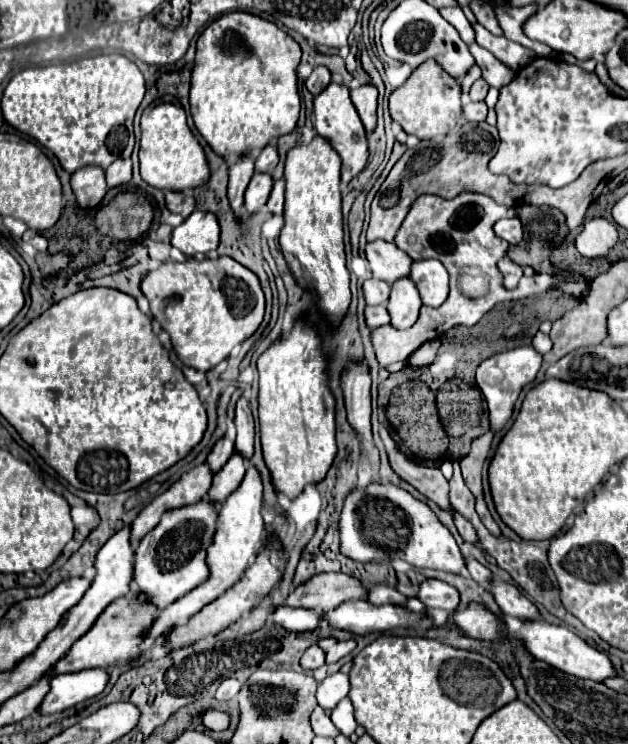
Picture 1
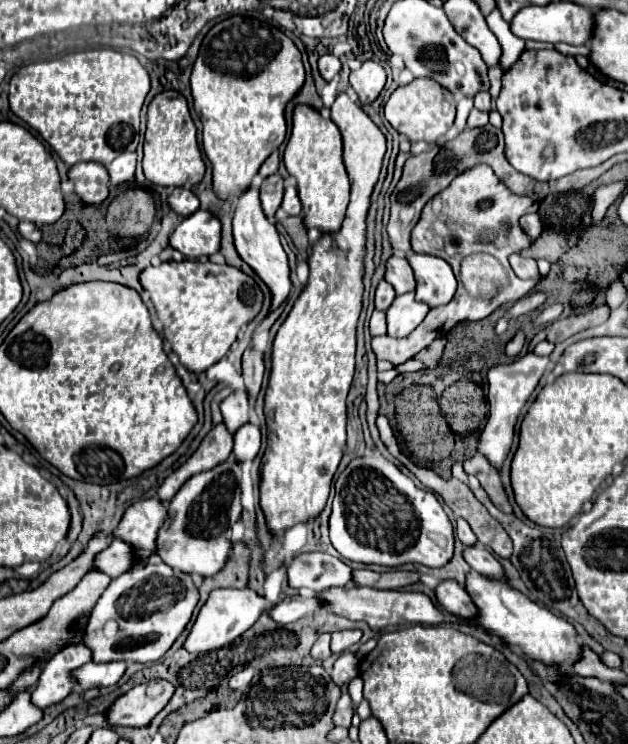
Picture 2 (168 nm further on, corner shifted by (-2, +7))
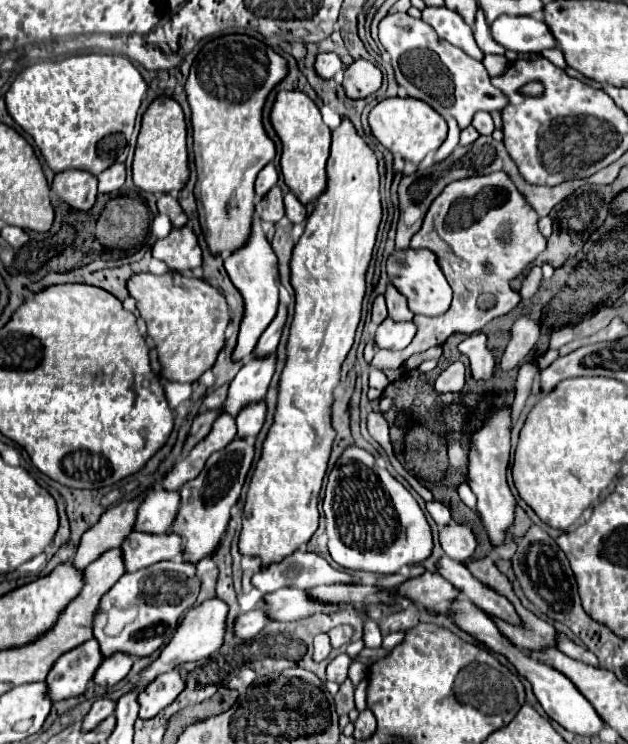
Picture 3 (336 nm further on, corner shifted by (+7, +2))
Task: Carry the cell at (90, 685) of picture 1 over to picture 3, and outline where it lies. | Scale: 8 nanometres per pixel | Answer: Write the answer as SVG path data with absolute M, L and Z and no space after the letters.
M112 654L96 670L94 682L100 686L114 686L130 672L132 664L134 664L134 660L128 654Z

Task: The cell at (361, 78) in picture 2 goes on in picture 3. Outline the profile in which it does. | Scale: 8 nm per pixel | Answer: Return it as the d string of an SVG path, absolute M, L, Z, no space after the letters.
M356 60L344 70L342 88L348 98L360 100L374 94L382 84L382 72L368 60Z

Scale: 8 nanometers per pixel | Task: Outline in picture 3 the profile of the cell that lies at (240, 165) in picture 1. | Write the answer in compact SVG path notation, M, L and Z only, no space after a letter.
M254 220L252 234L250 234L246 246L236 250L234 254L230 254L224 260L224 268L226 268L232 284L238 288L238 292L242 294L242 300L244 300L244 316L242 316L242 324L240 324L238 344L236 344L236 348L232 352L232 360L240 362L240 360L248 358L254 352L254 346L256 346L258 338L262 336L262 330L266 330L266 326L274 320L274 314L278 310L276 256L274 256L270 244L268 244L258 220Z

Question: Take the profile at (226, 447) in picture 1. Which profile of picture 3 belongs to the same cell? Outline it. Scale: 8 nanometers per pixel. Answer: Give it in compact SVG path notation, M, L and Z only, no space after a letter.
M268 354L266 358L252 358L250 362L246 362L230 384L228 398L224 402L226 412L238 414L246 406L246 402L256 402L264 398L274 376L274 370L276 354Z

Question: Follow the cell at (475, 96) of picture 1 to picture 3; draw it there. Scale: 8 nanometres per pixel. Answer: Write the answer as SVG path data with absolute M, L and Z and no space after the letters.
M478 112L478 114L474 116L472 126L474 126L480 134L484 134L484 136L490 136L490 134L494 132L494 122L492 122L492 116L490 116L488 112Z

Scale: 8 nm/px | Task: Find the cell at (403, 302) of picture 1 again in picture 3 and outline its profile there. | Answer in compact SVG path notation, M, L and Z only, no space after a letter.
M386 318L374 336L376 348L386 348L386 350L404 350L416 334L414 322L394 322L392 318Z

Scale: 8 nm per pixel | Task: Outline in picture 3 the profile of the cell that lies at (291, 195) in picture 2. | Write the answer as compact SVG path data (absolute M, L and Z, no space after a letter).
M288 192L284 196L284 204L286 204L286 216L288 216L288 220L292 220L294 224L306 220L306 216L308 216L306 206L302 202L298 202L298 198L292 192Z

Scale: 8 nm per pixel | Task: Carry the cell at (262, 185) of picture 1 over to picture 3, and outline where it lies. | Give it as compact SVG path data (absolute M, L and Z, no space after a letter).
M274 186L274 190L270 190L266 194L266 198L256 202L256 214L270 224L276 224L282 216L284 216L284 202L282 202L282 190L278 186Z

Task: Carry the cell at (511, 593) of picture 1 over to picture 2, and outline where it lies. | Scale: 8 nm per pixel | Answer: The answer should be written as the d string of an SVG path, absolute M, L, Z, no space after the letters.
M465 547L465 561L471 565L473 571L483 573L483 577L495 577L499 581L507 581L505 569L501 563L485 549L485 547Z

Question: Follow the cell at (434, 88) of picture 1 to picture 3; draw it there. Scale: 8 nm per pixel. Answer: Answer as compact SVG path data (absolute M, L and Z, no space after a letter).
M384 98L378 102L370 116L368 116L370 130L374 138L392 154L400 154L404 160L410 160L414 164L420 164L426 154L440 148L440 144L446 140L446 120L438 116L426 102L416 98Z

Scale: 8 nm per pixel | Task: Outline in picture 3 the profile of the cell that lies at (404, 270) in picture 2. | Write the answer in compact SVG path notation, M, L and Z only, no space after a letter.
M388 284L388 288L386 288L386 306L388 306L388 316L392 318L392 320L396 320L396 322L406 322L406 320L412 320L412 312L410 312L410 308L408 308L408 304L406 304L406 298L392 286L392 284Z

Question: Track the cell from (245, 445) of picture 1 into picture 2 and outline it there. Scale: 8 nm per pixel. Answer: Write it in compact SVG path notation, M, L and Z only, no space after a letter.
M247 349L243 355L243 379L247 393L251 393L251 407L255 405L255 397L261 389L263 369L263 353L257 349Z

